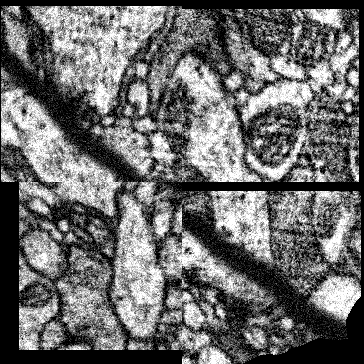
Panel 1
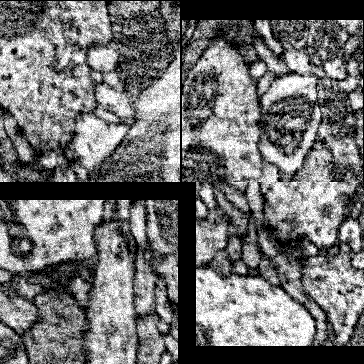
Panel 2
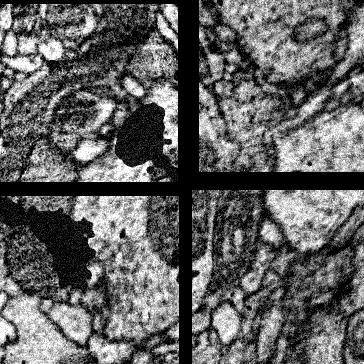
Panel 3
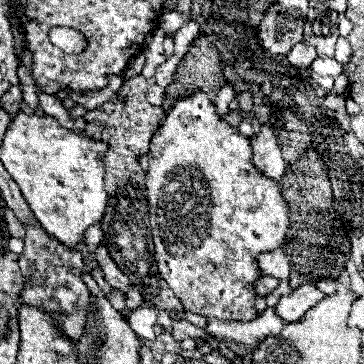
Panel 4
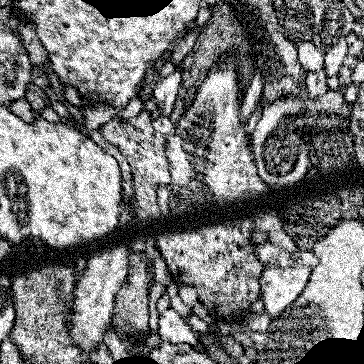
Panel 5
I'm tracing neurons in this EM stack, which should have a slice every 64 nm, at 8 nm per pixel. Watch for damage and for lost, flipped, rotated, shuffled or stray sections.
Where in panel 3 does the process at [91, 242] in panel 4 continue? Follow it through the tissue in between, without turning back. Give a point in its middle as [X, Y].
[269, 232]

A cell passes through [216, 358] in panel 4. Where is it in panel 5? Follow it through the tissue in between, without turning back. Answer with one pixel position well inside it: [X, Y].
[235, 349]

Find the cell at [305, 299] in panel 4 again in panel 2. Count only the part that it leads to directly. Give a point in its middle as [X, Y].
[92, 141]

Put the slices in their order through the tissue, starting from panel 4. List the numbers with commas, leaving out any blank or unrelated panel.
4, 3, 5, 1, 2

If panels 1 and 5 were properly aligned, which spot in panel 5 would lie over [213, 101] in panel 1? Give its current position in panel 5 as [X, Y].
[239, 112]

